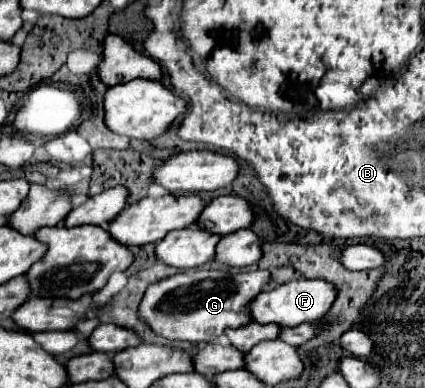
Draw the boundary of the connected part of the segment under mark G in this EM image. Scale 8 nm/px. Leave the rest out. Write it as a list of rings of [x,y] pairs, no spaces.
[[[186,270],[154,282],[146,288],[138,306],[138,318],[150,326],[152,332],[166,340],[180,342],[212,342],[224,334],[226,328],[240,328],[250,322],[246,304],[264,290],[270,282],[268,272],[236,272],[236,270]]]

